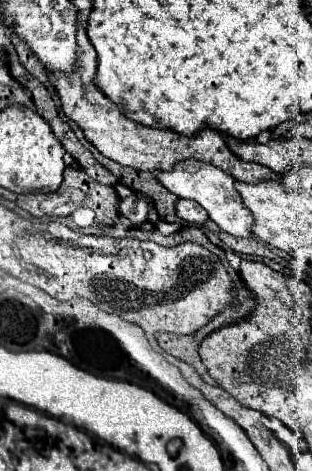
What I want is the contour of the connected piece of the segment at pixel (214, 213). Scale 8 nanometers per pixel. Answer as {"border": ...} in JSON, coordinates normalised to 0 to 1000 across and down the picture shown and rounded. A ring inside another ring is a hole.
{"border":[[[577,344],[558,361],[500,365],[500,374],[506,374],[506,386],[519,395],[532,395],[571,420],[609,420],[609,425],[635,429],[667,450],[673,467],[686,467],[705,480],[705,488],[718,488],[756,505],[808,501],[814,463],[776,437],[776,420],[750,399],[750,378],[737,369],[724,369],[718,361],[699,361],[692,352],[679,352],[667,344]]]}

